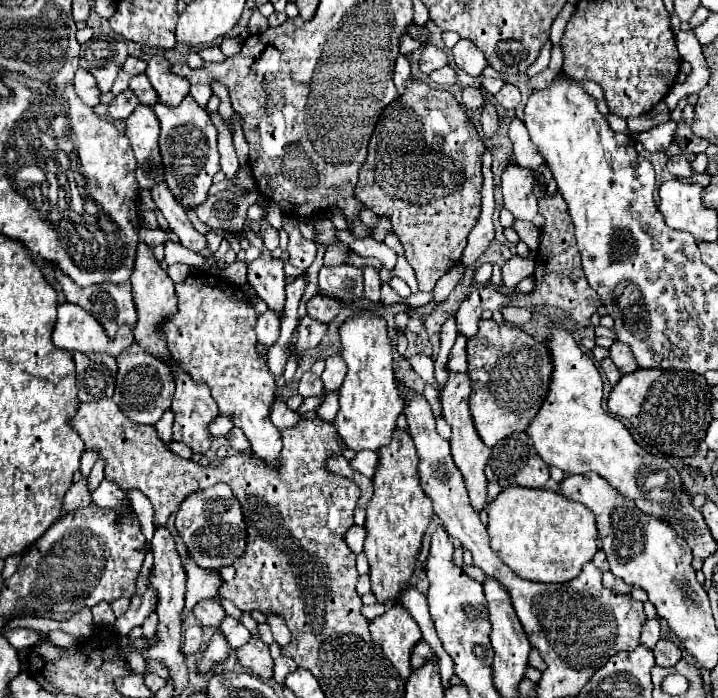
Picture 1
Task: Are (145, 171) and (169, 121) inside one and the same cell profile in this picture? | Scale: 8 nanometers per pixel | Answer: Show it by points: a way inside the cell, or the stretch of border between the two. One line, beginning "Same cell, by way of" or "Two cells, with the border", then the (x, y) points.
Two cells, with the border (153, 107), (154, 113), (156, 114), (156, 117), (158, 118), (161, 127), (159, 136), (159, 150), (162, 158), (162, 165), (164, 168), (164, 182)

